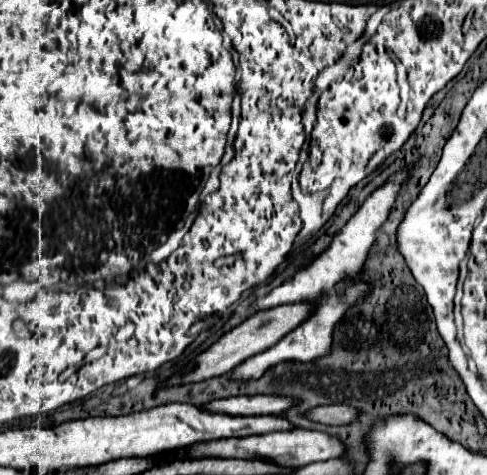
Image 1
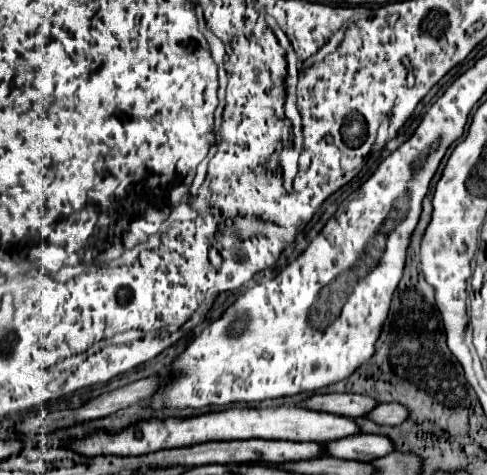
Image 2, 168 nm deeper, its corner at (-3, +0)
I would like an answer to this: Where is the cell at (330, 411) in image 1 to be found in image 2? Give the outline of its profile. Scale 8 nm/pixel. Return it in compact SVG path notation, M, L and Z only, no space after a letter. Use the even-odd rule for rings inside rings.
M378 404L368 414L364 414L364 418L376 424L390 424L390 426L400 424L406 416L408 416L408 410L402 408L400 404Z

